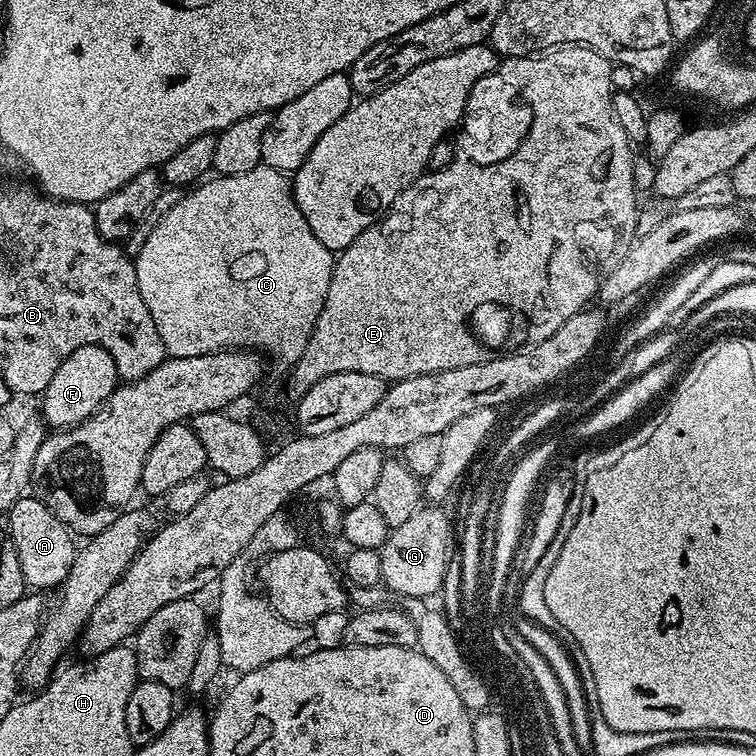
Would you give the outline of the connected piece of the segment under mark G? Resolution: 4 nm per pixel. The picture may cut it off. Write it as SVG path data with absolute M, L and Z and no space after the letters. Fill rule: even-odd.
M422 506L402 526L391 529L388 534L388 541L383 548L379 549L380 561L382 562L382 584L389 593L400 596L412 596L408 598L428 598L444 588L448 579L448 567L454 564L454 553L458 548L458 536L452 533L452 524L444 512L439 512L439 507Z

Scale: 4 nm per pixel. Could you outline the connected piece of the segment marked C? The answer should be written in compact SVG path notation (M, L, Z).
M261 166L254 170L246 170L246 174L217 175L216 180L212 179L205 179L199 186L185 191L170 214L162 219L154 230L150 231L150 236L140 252L135 253L134 263L142 302L146 302L146 310L150 310L150 318L154 318L154 326L158 326L158 334L164 343L164 351L169 357L190 358L232 349L259 350L261 353L269 352L272 356L280 356L285 366L291 366L298 358L302 358L312 328L316 325L316 319L324 305L326 290L330 290L334 254L326 246L322 246L314 230L310 230L310 222L306 222L302 210L297 206L296 197L292 194L292 185L285 173Z

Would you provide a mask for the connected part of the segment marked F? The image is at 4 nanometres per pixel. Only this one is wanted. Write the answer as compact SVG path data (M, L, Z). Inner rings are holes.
M87 344L74 350L74 354L70 354L62 366L58 366L54 378L50 378L50 386L42 394L42 415L53 429L74 428L91 418L108 401L117 386L116 359L102 346Z

